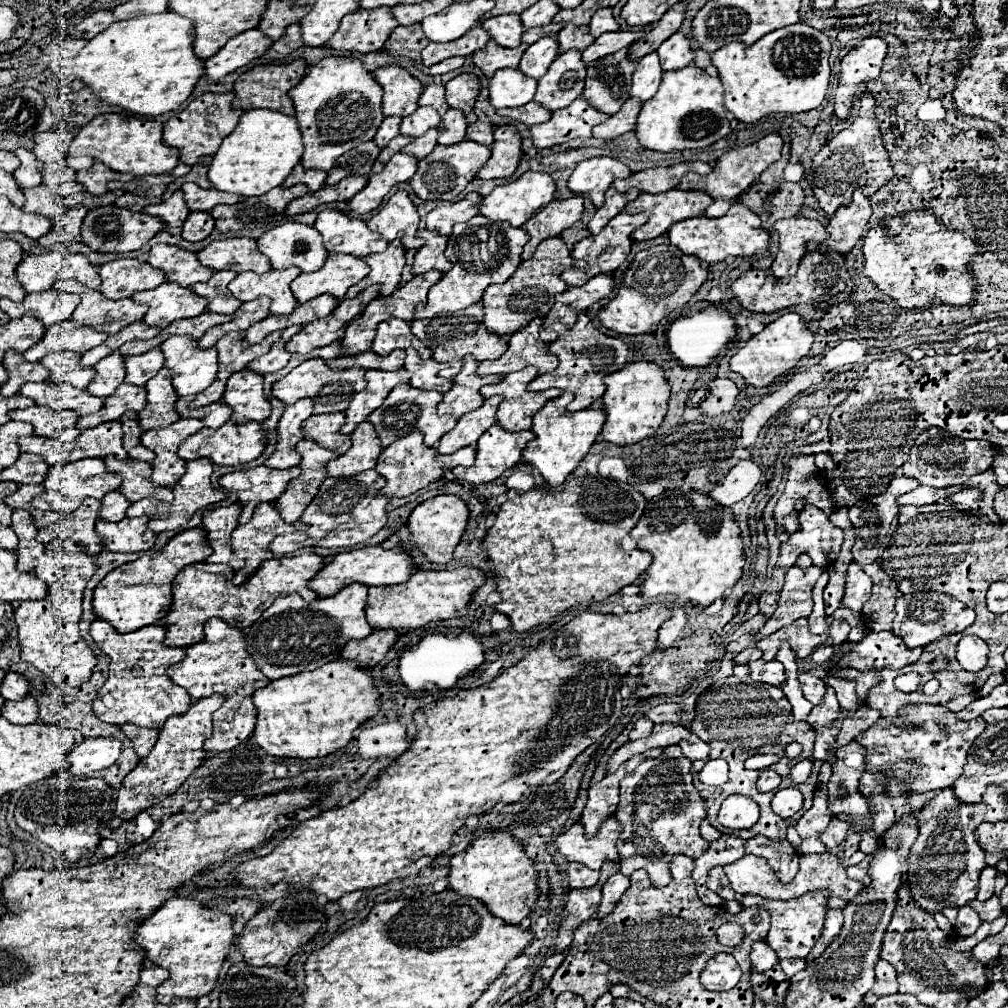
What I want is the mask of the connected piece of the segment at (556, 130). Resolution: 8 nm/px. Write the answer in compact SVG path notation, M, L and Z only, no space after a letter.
M579 97L569 107L553 111L547 123L531 129L533 145L537 149L545 149L577 137L591 137L591 129L605 119L609 119L609 115L593 109L583 97Z

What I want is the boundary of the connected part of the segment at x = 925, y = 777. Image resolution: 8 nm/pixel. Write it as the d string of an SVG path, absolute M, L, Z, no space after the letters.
M917 705L917 707L909 707L903 711L905 719L915 723L915 725L921 725L919 729L915 731L905 731L897 725L893 725L891 721L887 719L879 719L875 725L871 725L865 733L861 733L855 741L861 743L865 749L867 749L867 755L865 755L865 767L867 771L893 771L891 777L889 777L889 785L887 785L887 791L891 795L901 795L903 791L931 791L931 789L945 789L945 787L951 787L963 773L963 765L967 763L967 751L969 747L973 745L973 741L983 733L985 729L985 719L981 717L975 717L971 721L957 721L955 719L955 713L943 709L943 711L935 711L935 705Z

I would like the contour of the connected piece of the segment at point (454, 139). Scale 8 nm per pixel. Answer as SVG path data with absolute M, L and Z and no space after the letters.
M449 109L439 123L439 131L441 131L439 145L461 143L465 139L465 129L467 129L467 123L463 113L459 109Z

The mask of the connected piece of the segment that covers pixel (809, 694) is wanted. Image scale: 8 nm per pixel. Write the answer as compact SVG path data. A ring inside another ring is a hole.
M801 673L799 675L799 685L801 685L801 691L803 691L805 699L809 699L813 705L823 701L823 693L825 693L823 679L819 679L813 673Z

